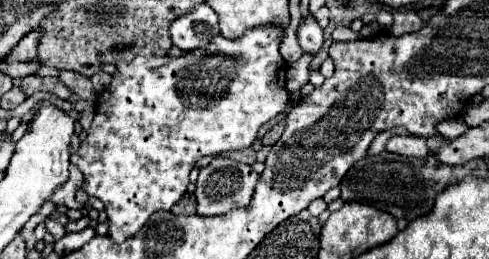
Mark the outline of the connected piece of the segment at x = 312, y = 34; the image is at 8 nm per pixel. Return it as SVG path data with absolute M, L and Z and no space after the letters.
M308 16L300 22L298 26L298 42L302 46L304 52L316 56L324 44L324 32L322 28L316 24L314 16Z

